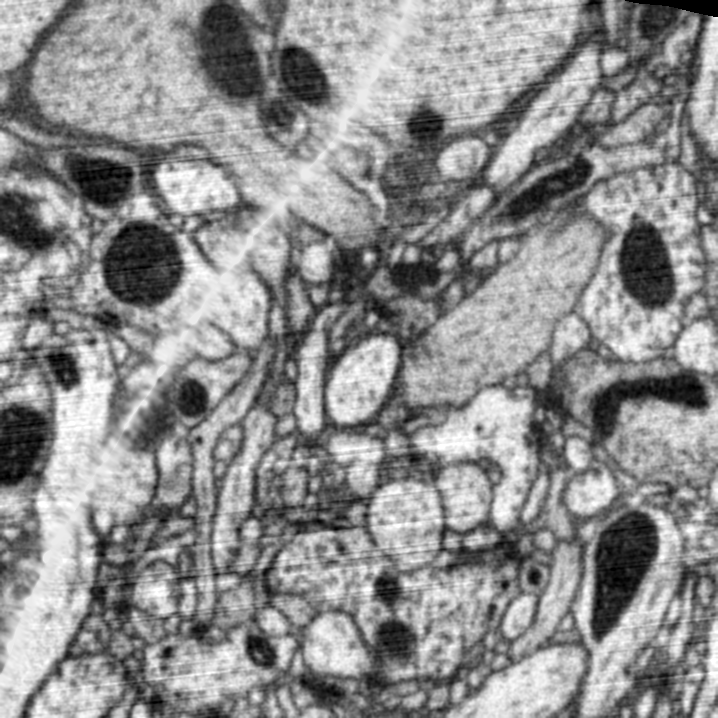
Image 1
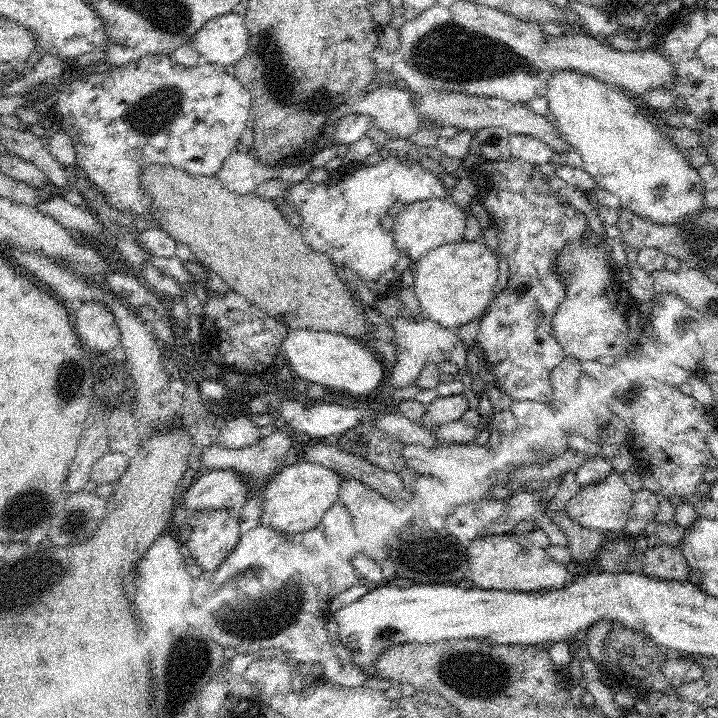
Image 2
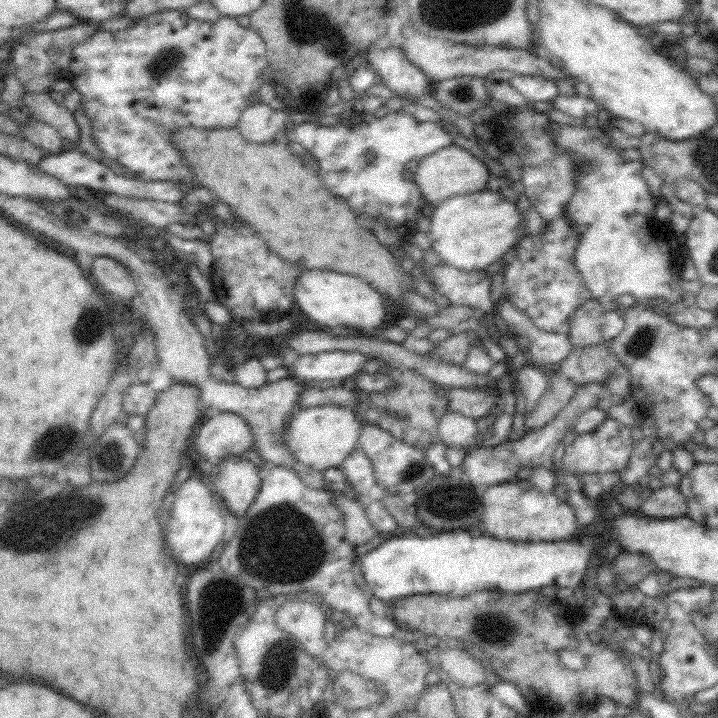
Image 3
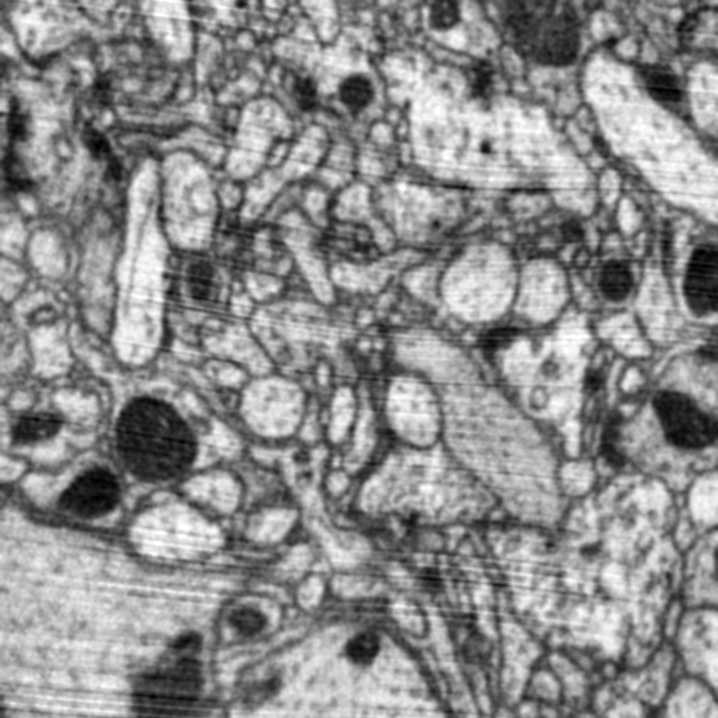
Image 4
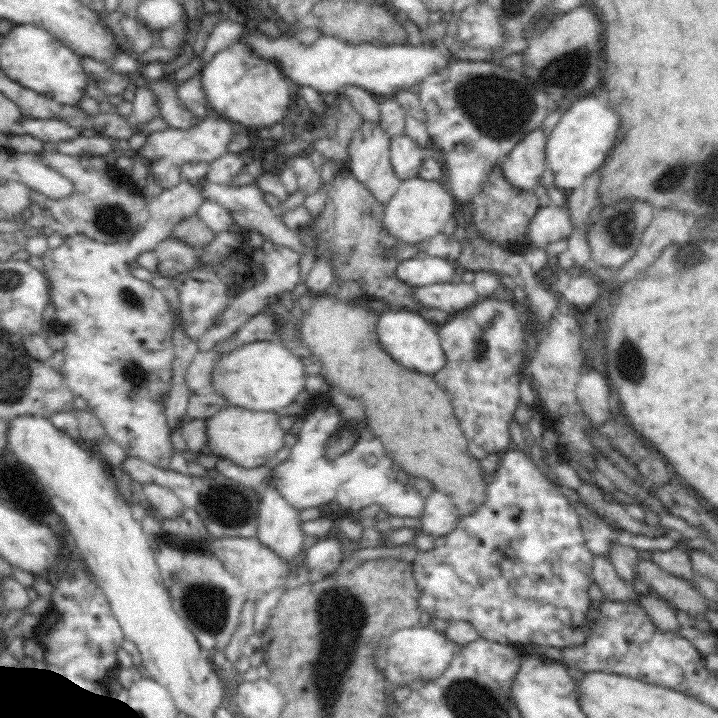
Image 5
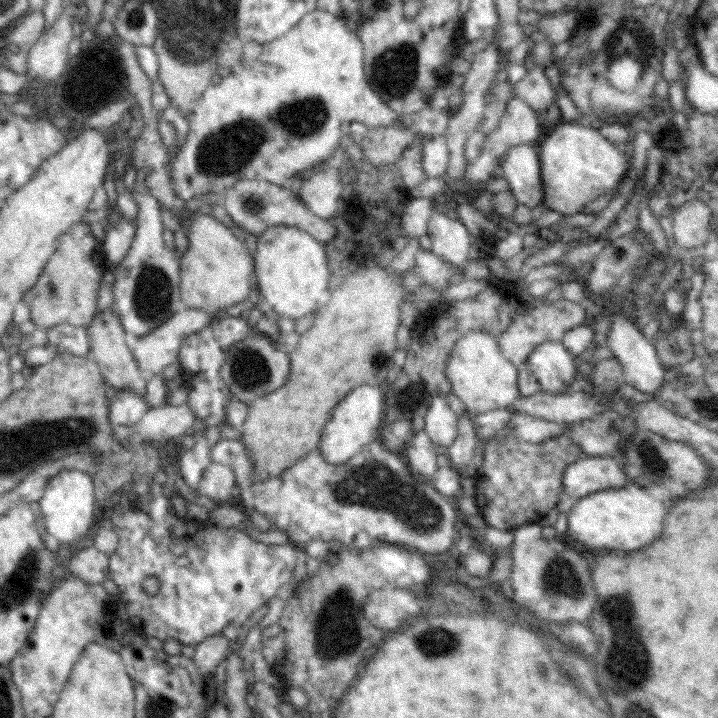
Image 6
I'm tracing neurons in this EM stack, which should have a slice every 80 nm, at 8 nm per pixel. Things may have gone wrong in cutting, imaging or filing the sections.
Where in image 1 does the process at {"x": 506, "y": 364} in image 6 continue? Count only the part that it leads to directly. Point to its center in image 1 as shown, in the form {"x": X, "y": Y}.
{"x": 238, "y": 302}

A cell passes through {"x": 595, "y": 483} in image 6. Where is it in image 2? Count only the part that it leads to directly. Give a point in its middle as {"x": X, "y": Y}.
{"x": 213, "y": 535}

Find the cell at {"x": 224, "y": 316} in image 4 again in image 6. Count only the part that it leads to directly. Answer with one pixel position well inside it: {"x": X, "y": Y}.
{"x": 539, "y": 323}

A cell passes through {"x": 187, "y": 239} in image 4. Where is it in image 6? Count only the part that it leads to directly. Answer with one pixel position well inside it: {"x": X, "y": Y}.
{"x": 577, "y": 164}

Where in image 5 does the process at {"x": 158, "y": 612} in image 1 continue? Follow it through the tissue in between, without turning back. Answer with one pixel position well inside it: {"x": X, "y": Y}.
{"x": 166, "y": 150}

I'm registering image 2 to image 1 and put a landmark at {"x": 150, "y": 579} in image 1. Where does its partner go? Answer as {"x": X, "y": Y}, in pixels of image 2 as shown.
{"x": 597, "y": 513}

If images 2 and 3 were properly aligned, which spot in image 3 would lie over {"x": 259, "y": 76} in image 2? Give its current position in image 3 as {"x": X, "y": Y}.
{"x": 275, "y": 25}

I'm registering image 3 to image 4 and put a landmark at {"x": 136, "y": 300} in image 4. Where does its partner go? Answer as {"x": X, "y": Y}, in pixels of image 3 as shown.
{"x": 427, "y": 569}

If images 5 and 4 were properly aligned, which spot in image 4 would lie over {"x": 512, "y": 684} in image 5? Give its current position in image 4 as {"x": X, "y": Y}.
{"x": 710, "y": 597}

